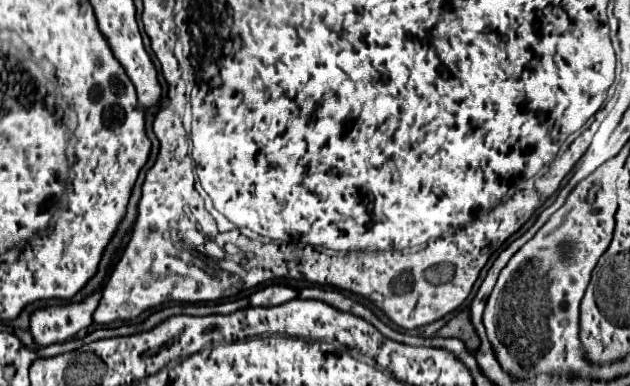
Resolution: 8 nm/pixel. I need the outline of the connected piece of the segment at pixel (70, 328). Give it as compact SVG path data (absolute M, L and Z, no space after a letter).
M102 287L90 293L80 303L50 305L44 309L36 309L30 315L30 333L36 345L46 347L52 343L62 343L72 339L80 329L86 329L92 323L92 315L98 307L100 295Z

